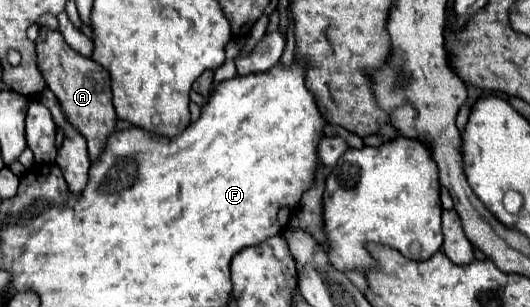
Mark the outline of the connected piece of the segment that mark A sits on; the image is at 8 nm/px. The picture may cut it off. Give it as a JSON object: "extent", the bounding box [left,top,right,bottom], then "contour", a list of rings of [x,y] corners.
{"extent":[36,26,116,160],"contour":[[[40,26],[36,38],[36,54],[38,54],[38,68],[48,84],[48,88],[60,100],[60,106],[68,118],[68,122],[80,130],[80,134],[88,142],[88,154],[92,160],[102,154],[108,136],[114,132],[116,112],[112,106],[112,92],[110,92],[110,74],[96,64],[94,60],[78,54],[72,50],[58,30],[48,26]]]}

